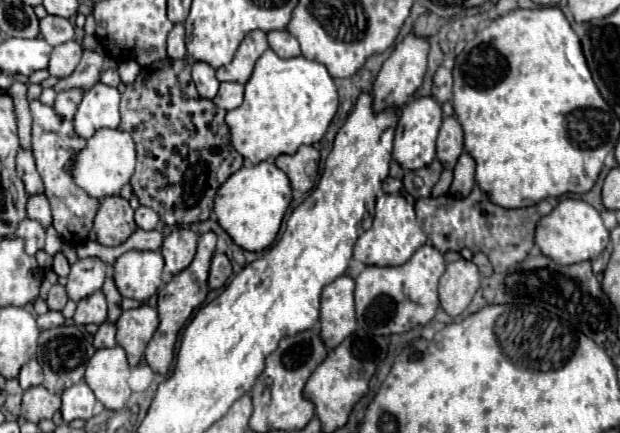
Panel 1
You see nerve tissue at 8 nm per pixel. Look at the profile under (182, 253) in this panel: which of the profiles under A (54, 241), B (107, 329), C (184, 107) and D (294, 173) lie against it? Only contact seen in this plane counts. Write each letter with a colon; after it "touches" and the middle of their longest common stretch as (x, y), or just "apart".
A: apart
B: apart
C: touches (183, 227)
D: apart

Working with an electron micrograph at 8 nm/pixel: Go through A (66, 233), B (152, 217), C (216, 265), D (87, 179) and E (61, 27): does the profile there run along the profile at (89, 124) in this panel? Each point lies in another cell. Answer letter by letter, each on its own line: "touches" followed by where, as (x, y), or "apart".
A: touches (76, 132)
B: apart
C: apart
D: touches (100, 128)
E: apart

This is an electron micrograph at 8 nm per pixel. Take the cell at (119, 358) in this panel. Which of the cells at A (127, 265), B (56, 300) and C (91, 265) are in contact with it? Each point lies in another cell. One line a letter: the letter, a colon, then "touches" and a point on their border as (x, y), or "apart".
A: apart
B: apart
C: apart

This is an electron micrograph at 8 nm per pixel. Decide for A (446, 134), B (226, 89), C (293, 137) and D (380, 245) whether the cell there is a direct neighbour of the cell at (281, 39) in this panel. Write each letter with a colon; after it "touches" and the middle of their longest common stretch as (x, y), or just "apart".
A: apart
B: apart
C: touches (280, 56)
D: apart

